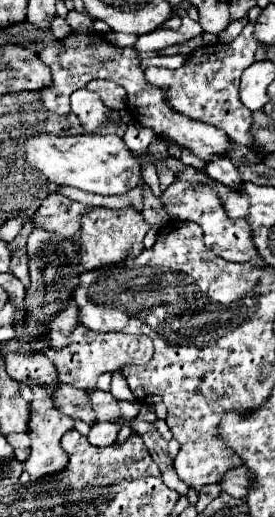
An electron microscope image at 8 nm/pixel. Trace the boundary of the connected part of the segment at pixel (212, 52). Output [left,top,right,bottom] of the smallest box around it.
[145,23,257,147]

